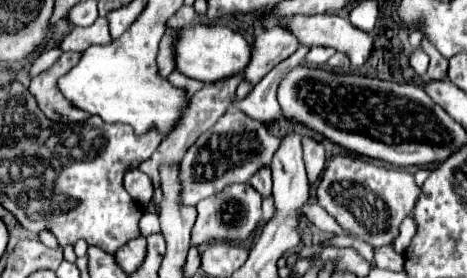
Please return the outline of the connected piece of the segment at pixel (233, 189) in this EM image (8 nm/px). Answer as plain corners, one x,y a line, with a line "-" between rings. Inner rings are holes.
228,185
226,189
222,189
220,193
200,201
196,205
198,209
198,217
196,217
196,223
194,223
194,229
192,229
192,245
200,245
200,243
210,243
210,241
228,241
228,243
234,243
234,241
244,241
248,239
258,221
262,219
262,195
250,185

